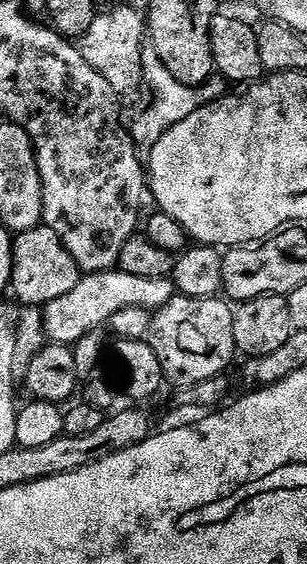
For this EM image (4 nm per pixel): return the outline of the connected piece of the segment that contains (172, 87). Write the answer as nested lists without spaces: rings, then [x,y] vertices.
[[[146,44],[141,51],[141,71],[144,84],[147,89],[149,85],[150,91],[153,92],[153,105],[147,106],[142,111],[141,118],[131,125],[133,143],[141,151],[153,149],[164,133],[171,127],[175,127],[175,123],[183,123],[183,119],[187,119],[187,115],[199,111],[205,105],[213,104],[227,93],[227,82],[220,75],[210,77],[203,85],[179,83],[179,79],[175,79],[175,75],[171,75],[171,71],[167,71],[167,67],[163,67],[155,47],[151,44]]]

